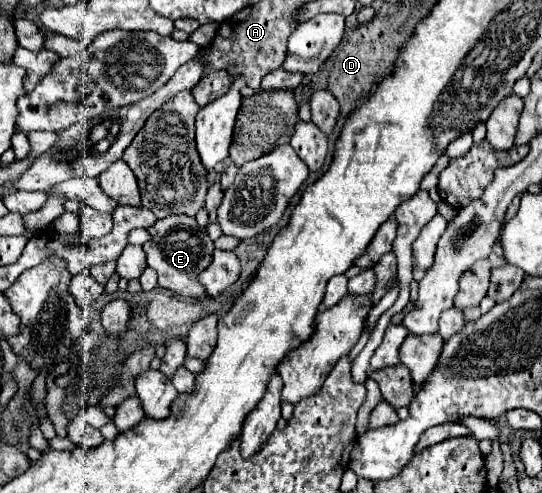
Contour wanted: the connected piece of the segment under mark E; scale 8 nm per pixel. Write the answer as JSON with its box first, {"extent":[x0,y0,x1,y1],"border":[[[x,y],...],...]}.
{"extent":[143,214,213,296],"border":[[[173,214],[157,220],[147,232],[151,234],[151,240],[143,244],[143,250],[147,254],[147,266],[159,274],[159,286],[181,296],[207,296],[205,288],[197,282],[197,274],[209,266],[213,254],[213,242],[207,230],[199,226],[193,216]]]}

